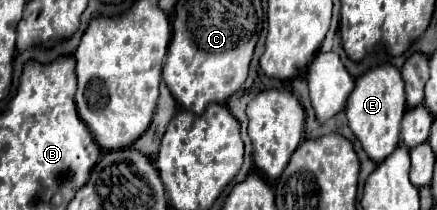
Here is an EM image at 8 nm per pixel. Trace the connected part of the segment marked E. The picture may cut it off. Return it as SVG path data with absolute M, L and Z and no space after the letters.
M382 64L360 76L346 102L346 116L352 132L360 140L368 158L378 164L386 160L388 154L394 152L394 146L400 144L400 120L404 112L406 112L404 80L400 76L400 70L394 68L392 64Z

